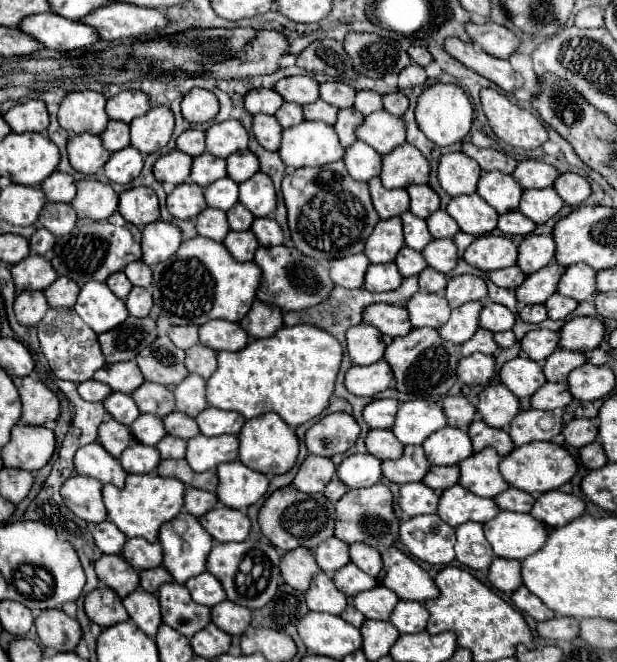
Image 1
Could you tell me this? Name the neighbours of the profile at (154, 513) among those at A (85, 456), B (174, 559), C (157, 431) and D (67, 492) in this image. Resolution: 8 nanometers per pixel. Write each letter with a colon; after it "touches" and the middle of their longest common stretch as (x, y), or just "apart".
A: touches (116, 485)
B: touches (165, 522)
C: apart
D: touches (104, 501)

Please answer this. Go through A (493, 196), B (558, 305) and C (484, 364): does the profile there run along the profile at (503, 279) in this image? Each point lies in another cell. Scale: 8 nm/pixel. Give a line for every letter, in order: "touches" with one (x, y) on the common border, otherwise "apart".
A: apart
B: apart
C: apart

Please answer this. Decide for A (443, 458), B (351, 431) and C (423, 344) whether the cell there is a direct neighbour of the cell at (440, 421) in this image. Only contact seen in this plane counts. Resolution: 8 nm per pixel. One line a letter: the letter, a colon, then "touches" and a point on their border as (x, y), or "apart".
A: touches (432, 433)
B: apart
C: touches (427, 398)

